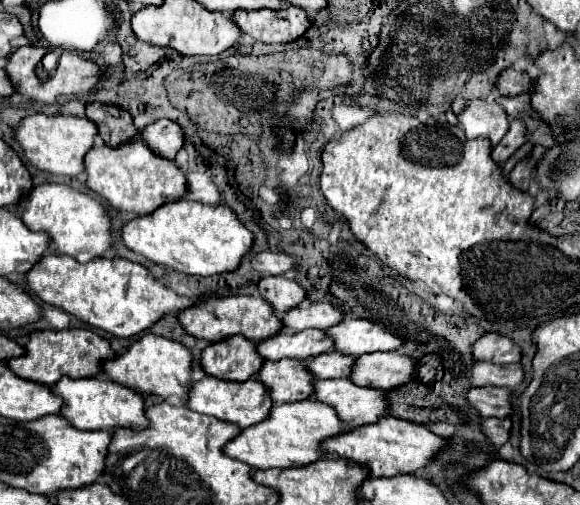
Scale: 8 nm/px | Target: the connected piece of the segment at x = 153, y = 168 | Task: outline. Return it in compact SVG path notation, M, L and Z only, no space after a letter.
M141 136L127 142L127 146L109 148L105 144L93 146L85 156L85 174L87 188L99 194L117 210L135 212L139 216L151 214L163 202L173 202L185 194L187 178L185 174L169 160L155 156Z

